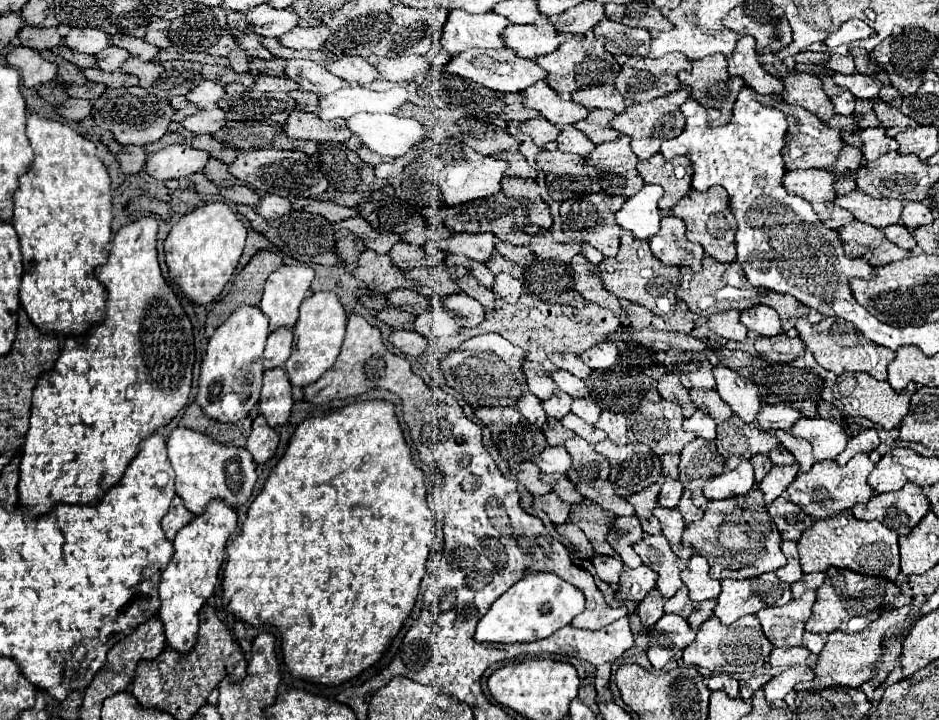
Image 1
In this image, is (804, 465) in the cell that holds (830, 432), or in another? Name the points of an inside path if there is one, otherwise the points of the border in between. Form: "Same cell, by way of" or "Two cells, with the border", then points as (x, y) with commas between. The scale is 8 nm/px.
Two cells, with the border (789, 432), (791, 435), (794, 435), (795, 437), (800, 437), (801, 439), (807, 440), (809, 441), (809, 443), (811, 443), (812, 452), (816, 462)

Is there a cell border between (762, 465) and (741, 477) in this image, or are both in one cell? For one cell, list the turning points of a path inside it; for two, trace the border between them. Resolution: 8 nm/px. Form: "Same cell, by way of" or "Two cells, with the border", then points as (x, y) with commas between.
Two cells, with the border (749, 460), (751, 462), (751, 465), (753, 465), (754, 467), (754, 478), (757, 485)

